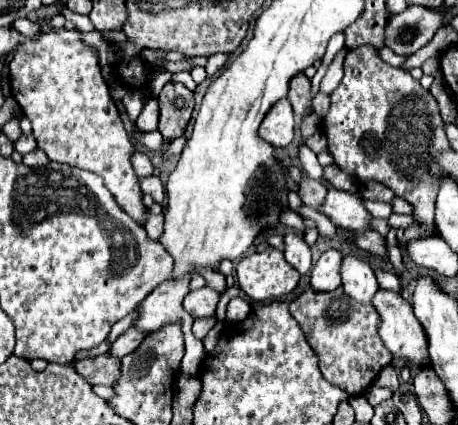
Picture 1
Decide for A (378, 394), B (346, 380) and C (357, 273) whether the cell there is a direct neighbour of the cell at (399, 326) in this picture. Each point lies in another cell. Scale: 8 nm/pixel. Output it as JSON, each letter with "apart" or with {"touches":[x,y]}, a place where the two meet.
{"A":"apart","B":{"touches":[384,344]},"C":{"touches":[373,294]}}

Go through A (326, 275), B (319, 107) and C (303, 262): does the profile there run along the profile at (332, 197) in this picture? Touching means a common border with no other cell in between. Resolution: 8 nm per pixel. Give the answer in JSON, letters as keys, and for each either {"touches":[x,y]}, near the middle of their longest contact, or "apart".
{"A":"apart","B":"apart","C":"apart"}

